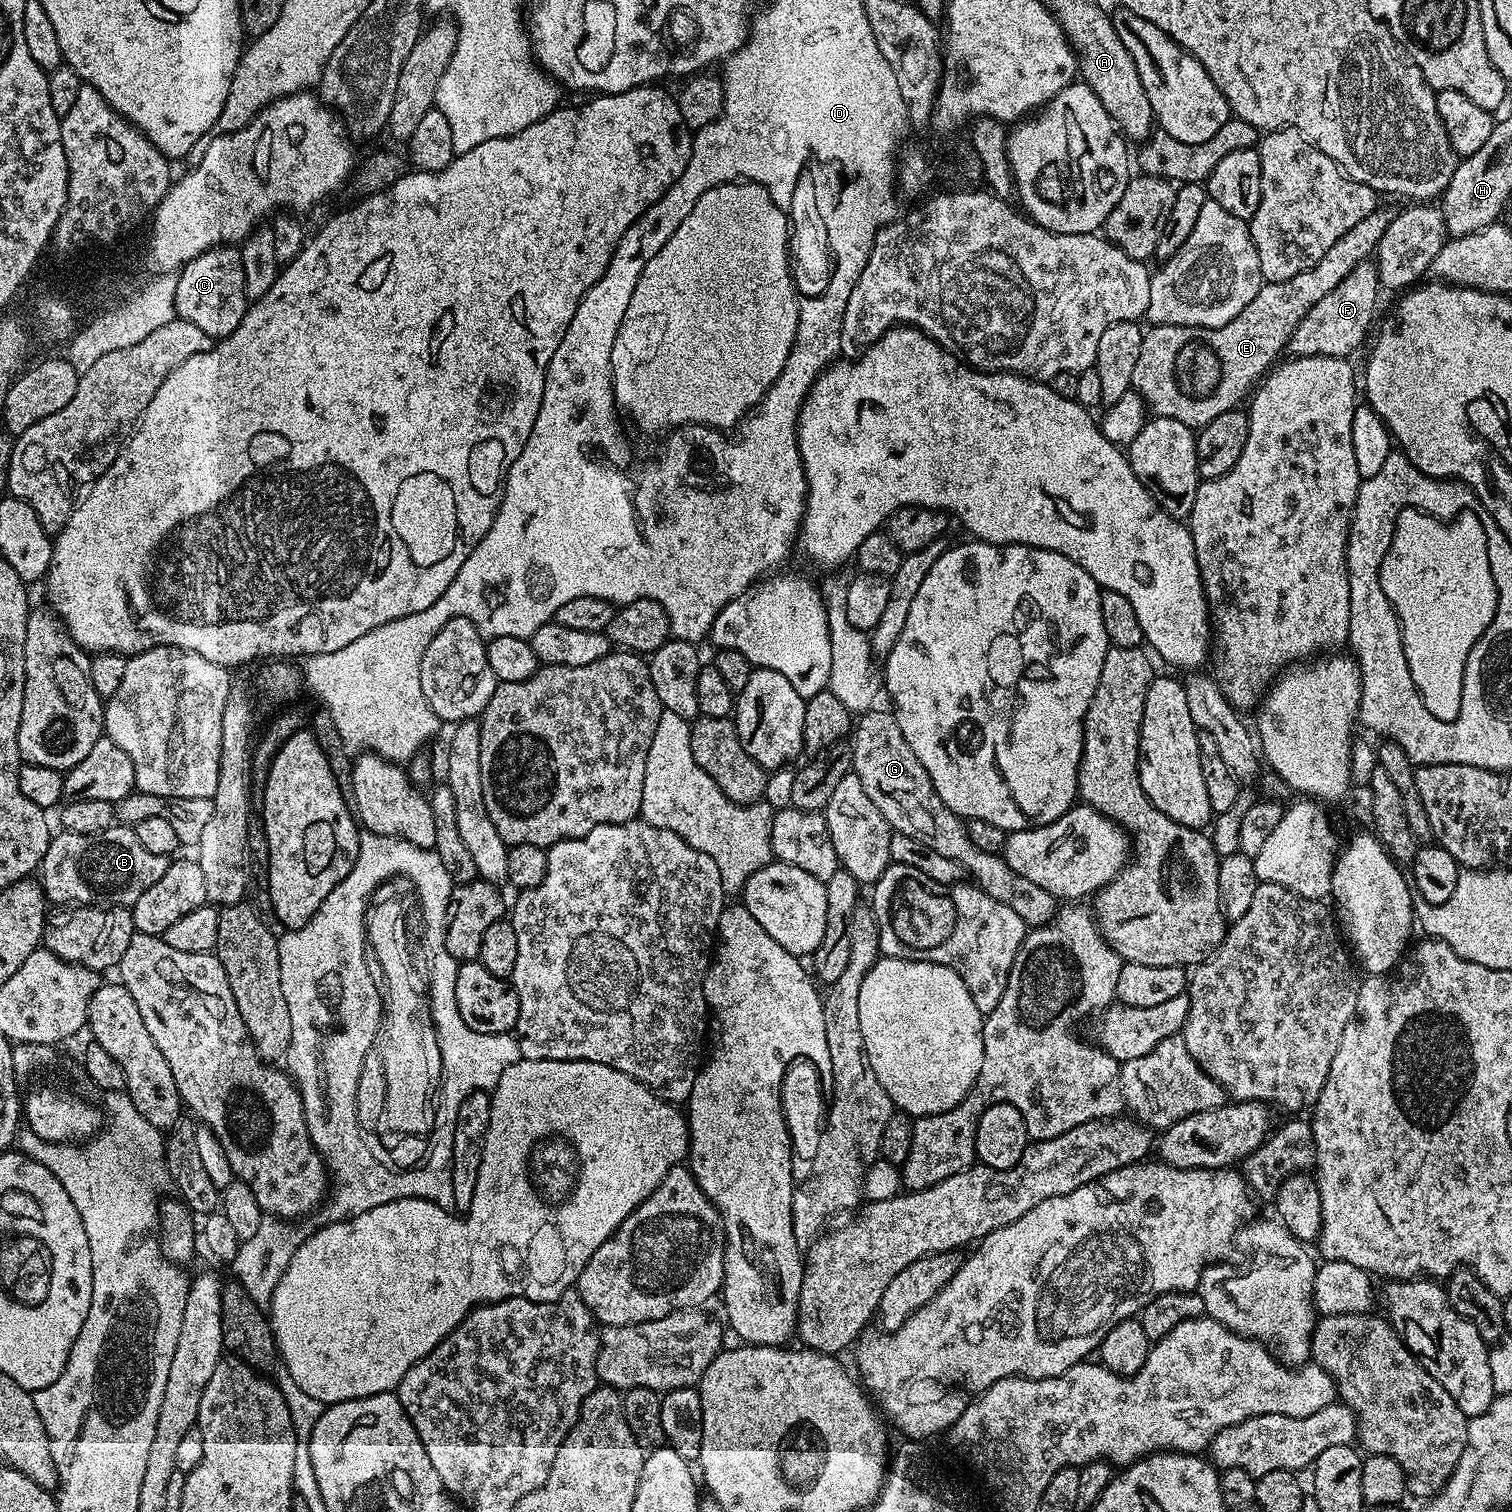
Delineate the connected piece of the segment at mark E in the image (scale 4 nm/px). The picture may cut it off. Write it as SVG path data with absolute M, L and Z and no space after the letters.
M1383 210L1366 214L1358 226L1338 238L1338 242L1322 254L1322 262L1302 270L1302 274L1294 274L1294 278L1261 284L1246 310L1230 318L1226 326L1187 328L1158 324L1149 327L1142 338L1142 350L1138 350L1132 388L1143 396L1145 405L1155 415L1174 418L1193 430L1203 428L1218 418L1218 414L1226 414L1237 407L1241 403L1239 400L1253 391L1257 381L1277 361L1276 355L1285 349L1298 322L1302 322L1302 318L1314 310L1314 305L1326 298L1326 294L1330 294L1330 290L1334 290L1354 266L1375 253L1389 219L1389 213Z

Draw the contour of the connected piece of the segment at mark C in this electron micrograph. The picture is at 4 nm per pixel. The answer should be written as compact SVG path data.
M221 246L198 254L198 258L179 269L175 282L177 317L194 322L194 326L208 336L223 338L230 335L248 313L250 301L246 294L246 274L242 274L242 258L235 247Z

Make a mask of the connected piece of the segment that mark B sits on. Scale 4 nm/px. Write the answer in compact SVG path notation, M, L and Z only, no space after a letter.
M113 826L96 836L90 834L74 834L73 832L57 831L48 844L46 854L38 869L38 883L44 889L44 899L52 906L92 906L97 903L96 896L101 896L108 906L131 906L166 874L169 857L153 854L145 850L142 842L138 842L135 831L128 826Z

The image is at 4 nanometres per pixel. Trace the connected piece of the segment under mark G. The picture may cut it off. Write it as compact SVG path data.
M880 711L863 713L855 721L855 732L850 740L852 771L862 778L862 786L870 802L882 810L882 818L886 818L893 832L901 832L922 842L922 846L930 846L930 850L938 850L938 854L950 858L963 871L965 868L973 876L969 877L977 888L990 894L994 902L1010 906L1010 910L1014 910L1029 929L1049 924L1058 911L1056 897L1035 882L1022 878L1022 874L1010 870L1003 855L986 854L986 850L978 850L978 846L970 842L965 821L950 811L942 798L938 798L930 782L930 774L926 774L926 766L922 766L914 750L910 750L910 742L906 742L902 735L902 726L898 726L895 715L891 711Z

